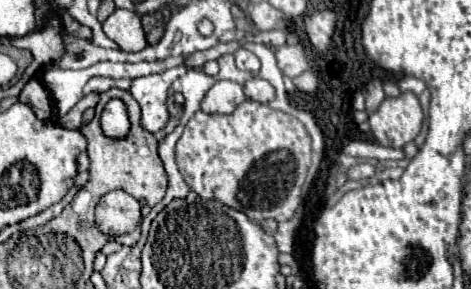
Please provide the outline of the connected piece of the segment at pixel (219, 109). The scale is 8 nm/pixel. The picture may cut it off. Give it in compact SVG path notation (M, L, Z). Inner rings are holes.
M218 81L214 87L204 95L200 109L210 115L228 115L232 113L240 103L244 103L246 95L242 85L234 81Z

